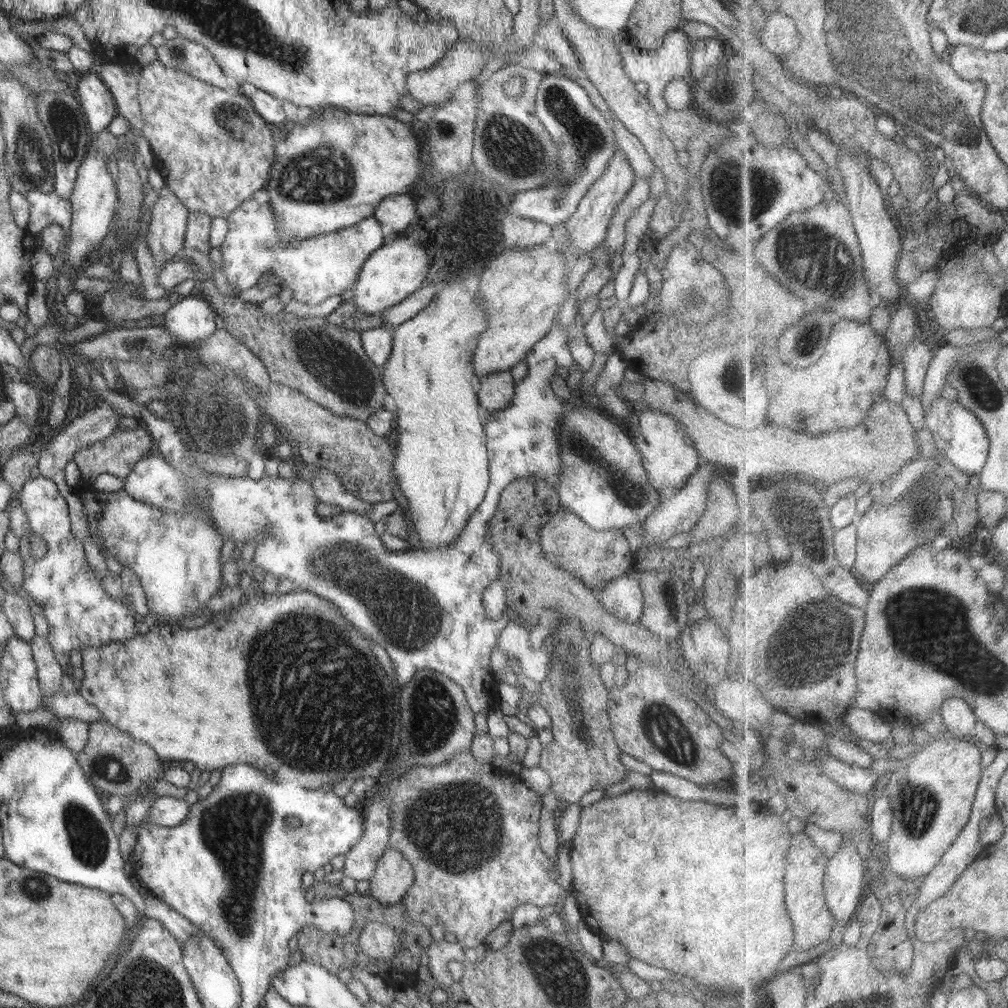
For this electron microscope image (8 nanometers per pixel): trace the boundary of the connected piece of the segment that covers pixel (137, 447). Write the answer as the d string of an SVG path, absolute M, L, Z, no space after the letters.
M134 428L134 430L117 429L115 433L108 436L105 440L77 450L74 454L73 462L78 465L82 474L81 476L87 483L94 482L99 475L104 475L105 473L112 474L124 480L132 472L136 462L152 454L154 452L153 449L153 439L142 428Z

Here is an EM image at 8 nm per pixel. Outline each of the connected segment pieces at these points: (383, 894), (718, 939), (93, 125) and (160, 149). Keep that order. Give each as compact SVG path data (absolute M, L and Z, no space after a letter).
M389 846L378 859L376 870L369 881L368 896L376 898L383 906L395 906L403 901L403 897L414 884L414 867L406 857L402 856L402 853Z
M652 787L646 790L634 789L610 798L602 797L580 811L578 828L570 846L573 866L571 894L578 902L581 918L591 932L602 939L618 941L626 947L630 958L668 970L676 976L688 977L694 981L697 989L708 986L732 995L744 990L752 992L777 979L782 964L796 952L797 931L786 906L786 870L791 863L788 854L793 848L793 837L788 823L774 810L772 796L756 788L745 802L734 808L722 808L704 801L680 800Z
M95 72L79 73L78 78L78 100L86 122L91 132L96 135L112 122L118 114L117 106L109 89L100 80Z
M156 60L138 72L136 98L144 122L142 133L156 156L153 167L160 171L170 191L182 201L188 212L225 219L268 181L268 172L276 158L274 144L277 141L266 121L256 112L250 97L238 88L232 86L229 90L222 90L209 86L186 72L167 67Z

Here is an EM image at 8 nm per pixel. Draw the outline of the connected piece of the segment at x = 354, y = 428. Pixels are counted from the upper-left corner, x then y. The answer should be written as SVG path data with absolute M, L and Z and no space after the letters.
M271 380L268 389L264 389L260 395L256 391L252 391L252 396L267 420L281 424L289 432L289 439L299 443L301 447L298 454L303 458L303 463L320 466L320 468L336 473L341 484L349 492L356 494L360 500L368 503L384 502L397 498L394 488L398 490L399 482L394 472L392 438L377 436L364 422L337 416L319 404L308 400L305 394L280 382Z

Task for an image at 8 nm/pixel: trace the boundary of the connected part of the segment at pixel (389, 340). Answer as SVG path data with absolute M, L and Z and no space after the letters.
M380 326L378 328L368 328L361 331L362 346L370 360L376 366L383 367L393 349L394 328Z

